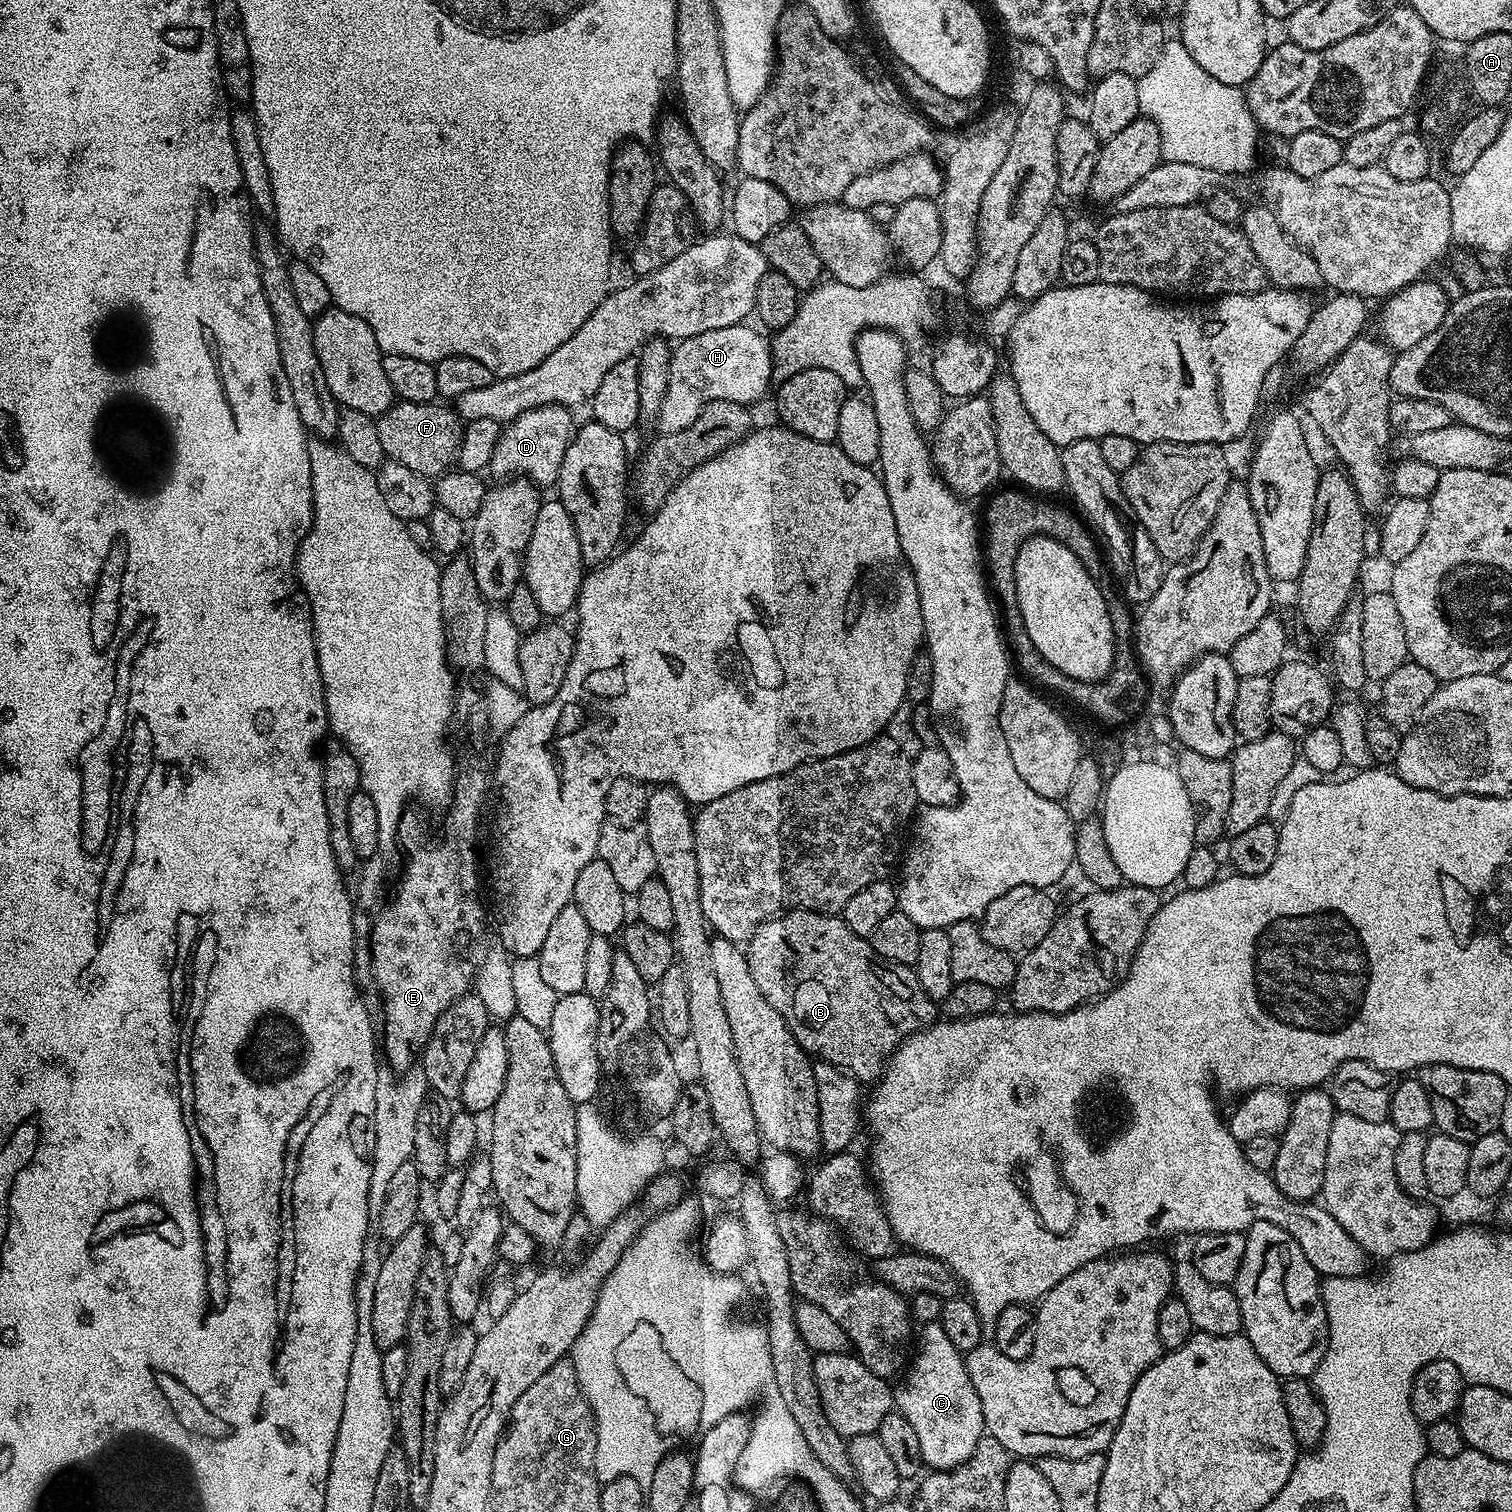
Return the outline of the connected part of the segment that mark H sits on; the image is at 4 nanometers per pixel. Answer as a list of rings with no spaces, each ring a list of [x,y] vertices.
[[[751,323],[722,326],[722,330],[706,330],[706,334],[694,334],[690,338],[679,341],[672,349],[670,358],[670,386],[666,386],[666,398],[662,398],[660,413],[654,421],[655,427],[660,427],[661,433],[678,434],[678,430],[686,430],[698,414],[710,402],[725,400],[752,406],[755,400],[760,400],[773,387],[772,378],[772,345],[769,337],[763,331],[755,332]]]

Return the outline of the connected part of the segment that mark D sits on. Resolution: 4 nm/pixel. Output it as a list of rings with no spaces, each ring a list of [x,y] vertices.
[[[547,404],[526,410],[503,425],[487,466],[487,471],[492,472],[493,481],[507,482],[513,478],[523,478],[537,486],[555,485],[560,479],[562,458],[574,435],[574,423],[568,412],[571,411],[563,404]]]

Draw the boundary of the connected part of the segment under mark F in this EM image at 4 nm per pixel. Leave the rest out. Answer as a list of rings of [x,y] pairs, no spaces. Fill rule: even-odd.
[[[400,400],[375,417],[378,438],[387,459],[402,462],[418,474],[439,478],[457,463],[460,455],[462,421],[451,407],[443,408],[440,402],[415,404]]]

